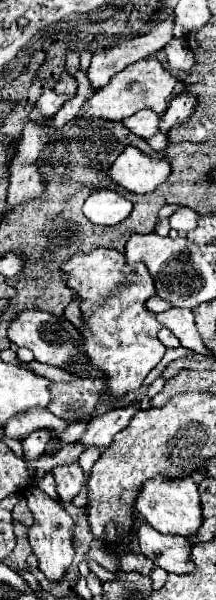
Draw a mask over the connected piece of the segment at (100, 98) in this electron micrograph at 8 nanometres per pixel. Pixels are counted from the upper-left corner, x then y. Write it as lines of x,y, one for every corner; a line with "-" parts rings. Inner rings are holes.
144,59
138,61
136,65
130,65
116,77
112,77
110,85
106,85
104,89
98,89
88,99
88,111
82,119
102,117
110,121
122,121
140,109
152,109
162,117
168,109
168,101
172,99
172,89
174,89
174,77
168,71
164,71
156,59

